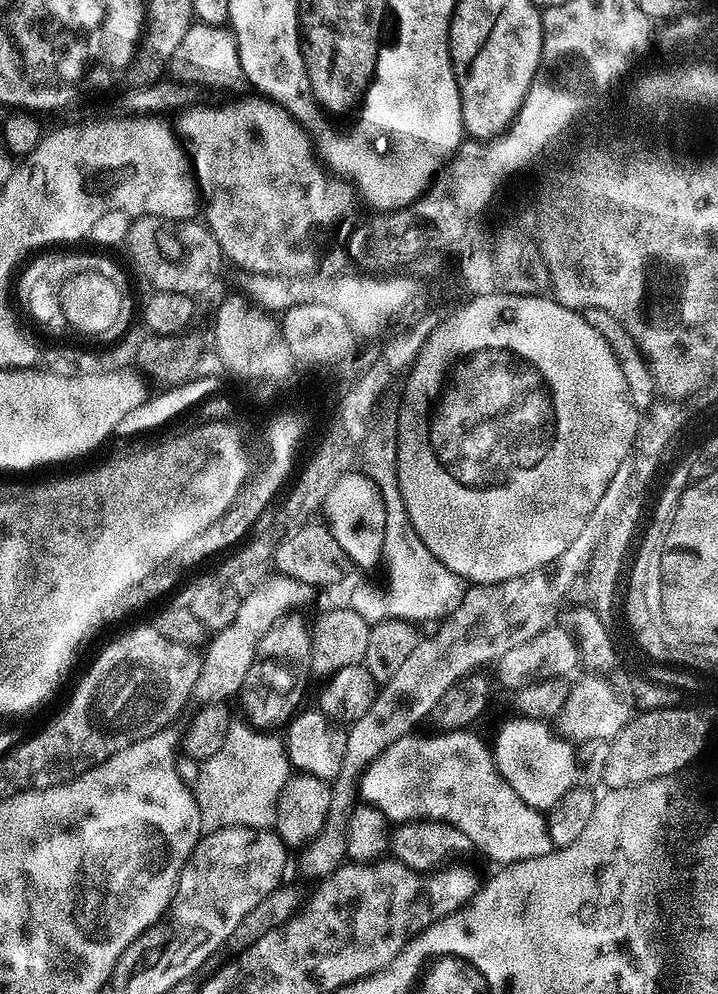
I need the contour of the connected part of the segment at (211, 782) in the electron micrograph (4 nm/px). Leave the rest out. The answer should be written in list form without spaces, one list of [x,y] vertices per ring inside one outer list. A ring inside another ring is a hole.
[[[233,719],[218,750],[200,761],[194,795],[205,833],[220,828],[271,829],[275,825],[278,794],[290,775],[290,753],[285,741],[276,736],[253,728],[243,719]]]

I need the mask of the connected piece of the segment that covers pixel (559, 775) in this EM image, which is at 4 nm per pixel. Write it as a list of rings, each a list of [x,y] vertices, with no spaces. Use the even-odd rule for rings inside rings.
[[[515,718],[500,728],[494,743],[496,768],[502,778],[526,802],[526,806],[547,813],[564,794],[578,784],[576,779],[576,754],[573,745],[547,732],[542,720]]]

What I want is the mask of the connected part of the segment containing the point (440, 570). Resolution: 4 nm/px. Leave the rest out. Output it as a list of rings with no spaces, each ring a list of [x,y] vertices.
[[[385,395],[379,401],[359,454],[359,463],[362,465],[362,471],[365,476],[368,476],[374,482],[374,486],[380,492],[382,506],[386,510],[386,534],[382,542],[382,550],[384,551],[382,569],[384,568],[385,574],[388,575],[388,585],[385,588],[380,584],[358,585],[352,592],[350,607],[358,614],[362,614],[362,618],[369,622],[379,622],[381,620],[406,620],[409,622],[432,620],[431,622],[439,622],[454,610],[458,610],[458,602],[462,602],[466,584],[460,577],[455,576],[449,568],[442,566],[442,562],[438,562],[438,558],[434,558],[434,554],[430,554],[430,550],[418,538],[410,518],[406,514],[406,508],[402,502],[402,494],[398,486],[398,474],[396,473],[396,463],[398,462],[398,418],[400,413],[398,411],[397,397],[390,395]]]

